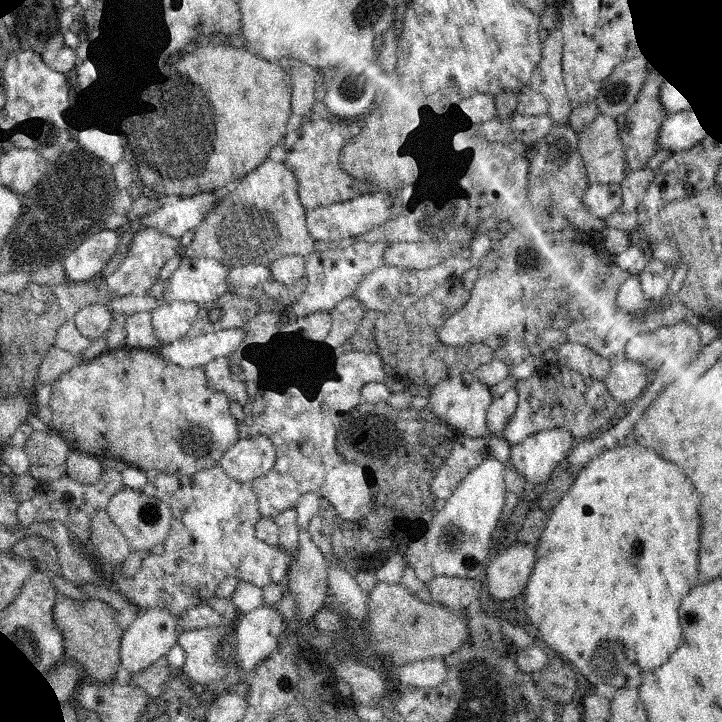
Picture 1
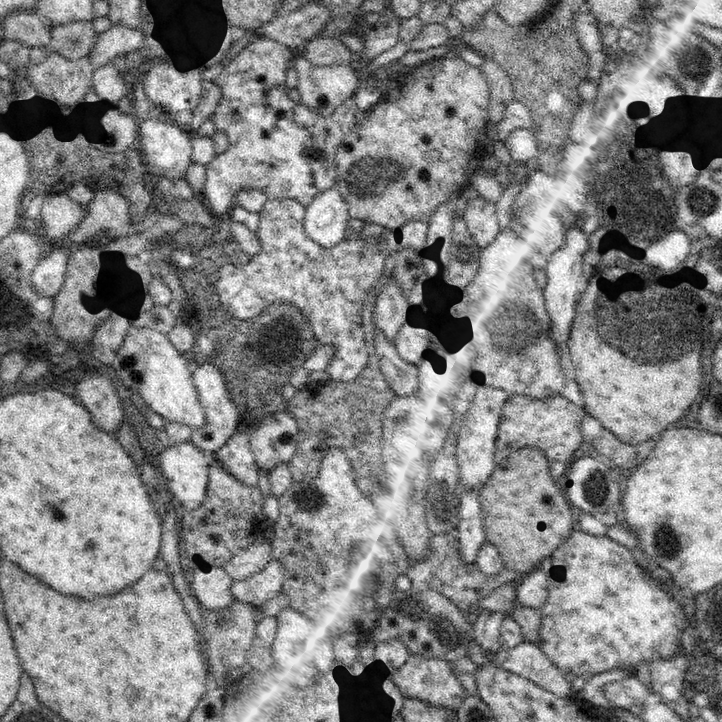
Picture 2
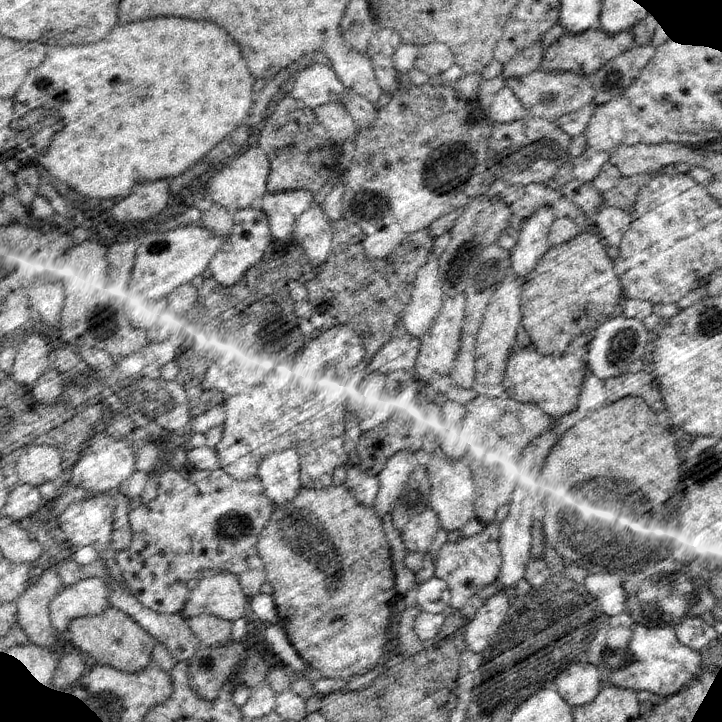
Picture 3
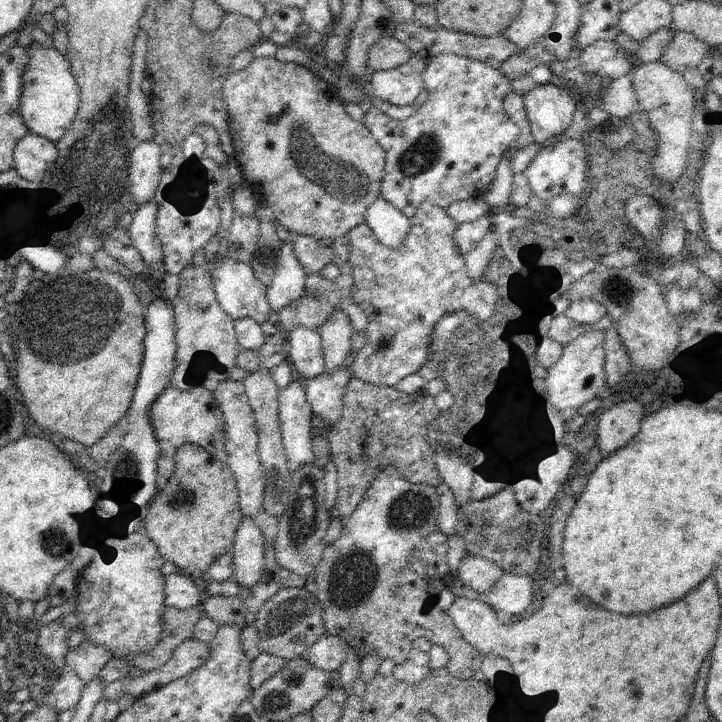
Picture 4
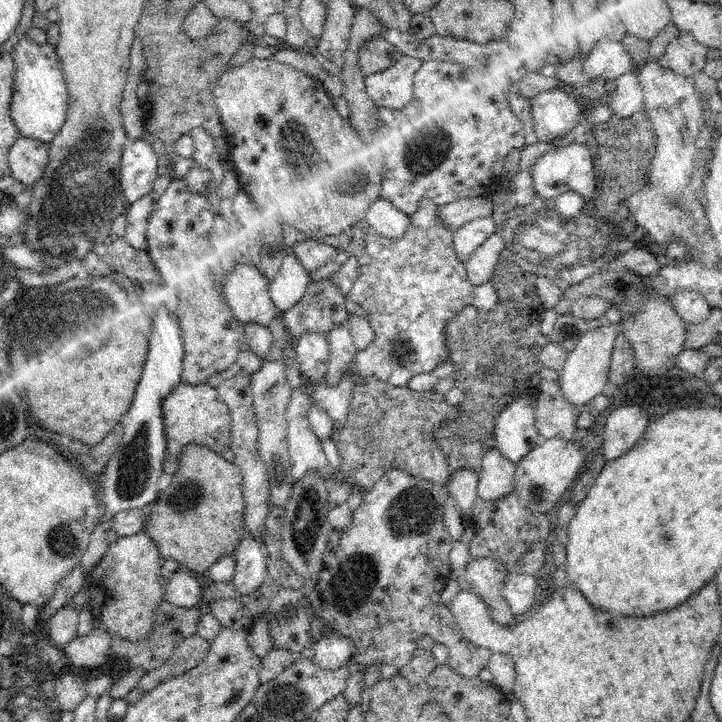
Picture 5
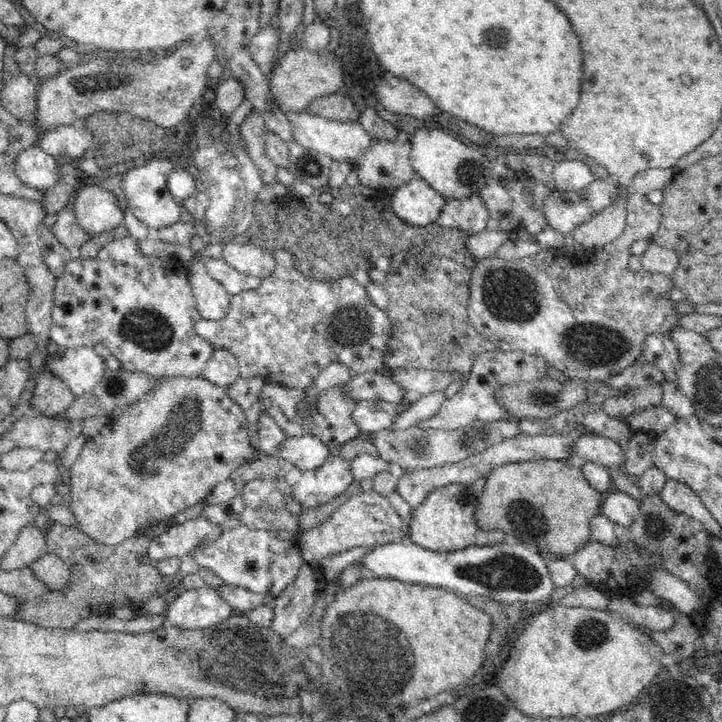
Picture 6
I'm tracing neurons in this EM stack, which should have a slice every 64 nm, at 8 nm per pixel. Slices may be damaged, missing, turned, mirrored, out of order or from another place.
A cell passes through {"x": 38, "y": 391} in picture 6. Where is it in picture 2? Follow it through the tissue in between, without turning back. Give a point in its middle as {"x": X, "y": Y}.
{"x": 324, "y": 51}

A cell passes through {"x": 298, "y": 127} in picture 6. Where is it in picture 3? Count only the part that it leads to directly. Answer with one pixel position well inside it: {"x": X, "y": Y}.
{"x": 161, "y": 260}

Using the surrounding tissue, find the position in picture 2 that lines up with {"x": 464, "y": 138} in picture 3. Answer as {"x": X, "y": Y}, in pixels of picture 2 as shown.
{"x": 364, "y": 610}

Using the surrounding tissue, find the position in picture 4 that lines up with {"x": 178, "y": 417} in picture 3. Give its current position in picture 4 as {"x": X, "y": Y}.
{"x": 510, "y": 235}

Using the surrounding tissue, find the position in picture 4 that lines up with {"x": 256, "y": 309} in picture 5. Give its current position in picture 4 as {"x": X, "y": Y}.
{"x": 251, "y": 312}

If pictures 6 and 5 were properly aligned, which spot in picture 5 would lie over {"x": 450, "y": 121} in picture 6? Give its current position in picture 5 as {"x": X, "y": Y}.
{"x": 590, "y": 482}

